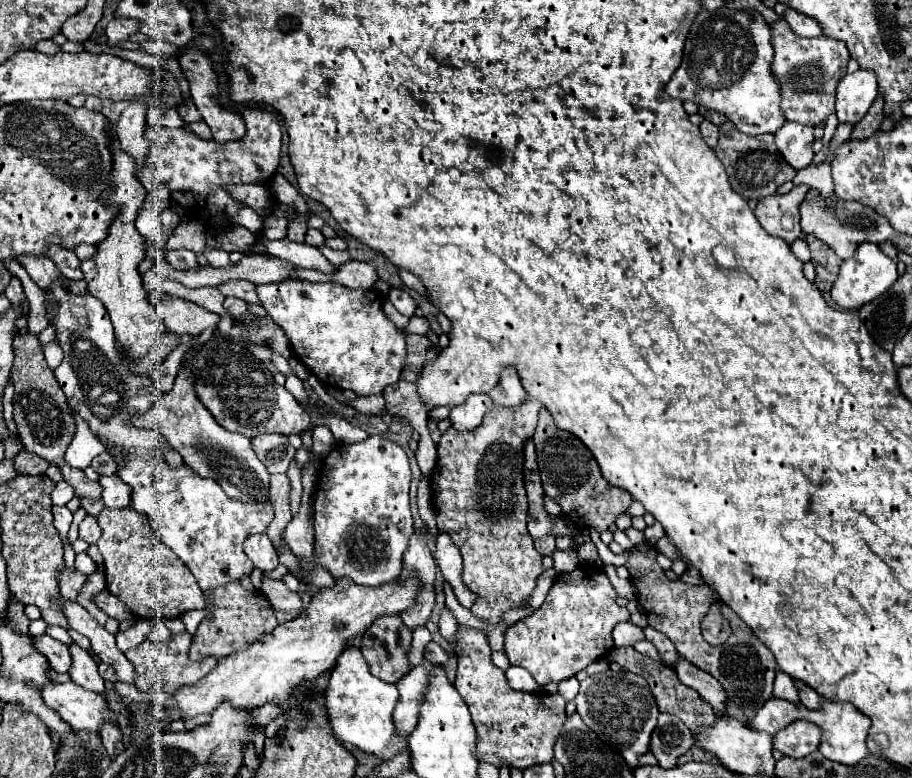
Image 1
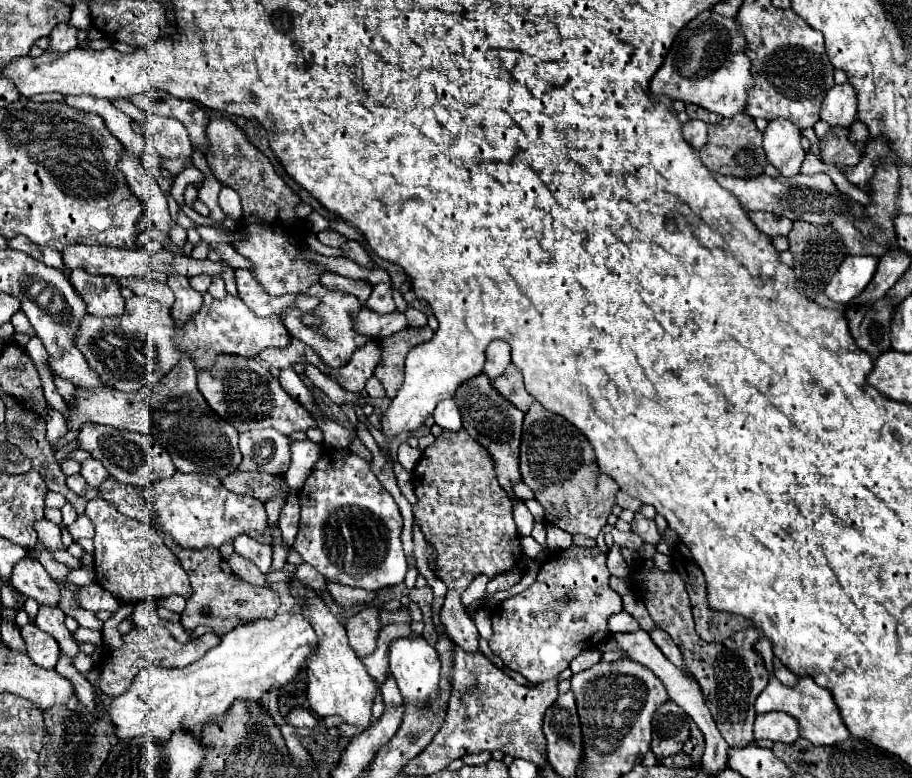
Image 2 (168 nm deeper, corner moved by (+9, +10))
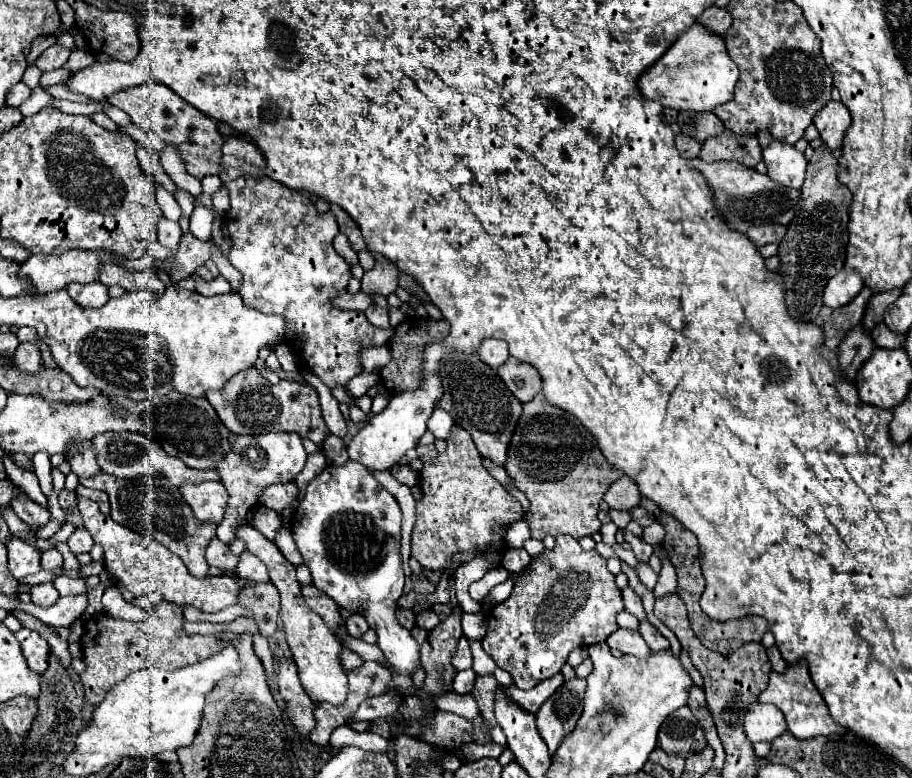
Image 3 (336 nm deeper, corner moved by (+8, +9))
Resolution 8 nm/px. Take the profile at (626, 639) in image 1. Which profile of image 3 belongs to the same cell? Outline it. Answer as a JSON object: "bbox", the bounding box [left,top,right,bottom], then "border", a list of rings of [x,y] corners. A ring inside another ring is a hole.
{"bbox":[617,611,639,629],"border":[[[621,611],[619,615],[617,615],[617,623],[619,623],[619,627],[625,627],[625,629],[639,629],[639,619],[635,619],[631,613],[627,613],[627,611]]]}

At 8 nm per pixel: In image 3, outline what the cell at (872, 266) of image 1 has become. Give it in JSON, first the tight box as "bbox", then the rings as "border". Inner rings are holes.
{"bbox":[823,269,863,309],"border":[[[843,269],[823,289],[823,303],[831,309],[843,307],[851,303],[861,289],[863,289],[863,281],[859,279],[859,273]]]}

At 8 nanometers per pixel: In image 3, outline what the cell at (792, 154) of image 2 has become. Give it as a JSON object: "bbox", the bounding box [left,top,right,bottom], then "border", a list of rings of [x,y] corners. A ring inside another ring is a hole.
{"bbox":[763,143,805,189],"border":[[[771,143],[771,147],[763,149],[763,161],[767,165],[767,175],[791,189],[801,189],[805,179],[805,155],[787,143]]]}

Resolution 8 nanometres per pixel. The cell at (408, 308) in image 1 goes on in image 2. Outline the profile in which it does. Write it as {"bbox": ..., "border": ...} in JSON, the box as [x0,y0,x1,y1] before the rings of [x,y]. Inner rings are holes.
{"bbox":[366,282,396,314],"border":[[[382,282],[382,284],[376,284],[372,288],[372,294],[366,302],[366,306],[378,314],[388,314],[388,312],[394,312],[396,310],[396,304],[394,304],[394,298],[392,298],[392,284],[390,282]]]}

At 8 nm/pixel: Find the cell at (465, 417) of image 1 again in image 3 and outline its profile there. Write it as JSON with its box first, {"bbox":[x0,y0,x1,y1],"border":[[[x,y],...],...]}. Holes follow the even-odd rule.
{"bbox":[427,409,453,439],"border":[[[435,409],[433,415],[427,421],[427,429],[433,433],[433,437],[437,439],[447,439],[447,435],[451,433],[453,427],[453,419],[447,415],[447,411],[443,409]]]}

